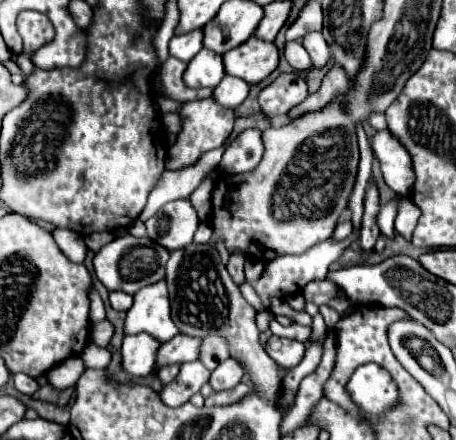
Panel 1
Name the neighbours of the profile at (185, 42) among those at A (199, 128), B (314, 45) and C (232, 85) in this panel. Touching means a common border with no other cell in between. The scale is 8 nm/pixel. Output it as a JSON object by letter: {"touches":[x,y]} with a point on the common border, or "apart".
{"A":"apart","B":"apart","C":"apart"}

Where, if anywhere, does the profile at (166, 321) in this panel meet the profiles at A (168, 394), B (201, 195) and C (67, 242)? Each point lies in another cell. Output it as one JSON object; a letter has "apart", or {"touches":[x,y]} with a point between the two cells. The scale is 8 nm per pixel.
{"A":"apart","B":"apart","C":"apart"}

